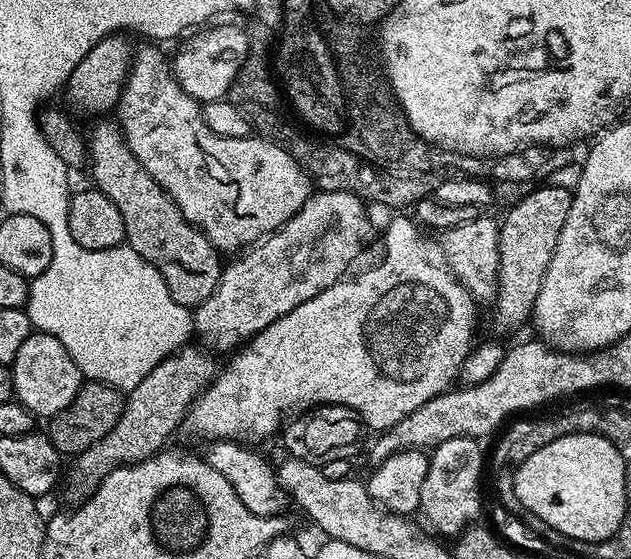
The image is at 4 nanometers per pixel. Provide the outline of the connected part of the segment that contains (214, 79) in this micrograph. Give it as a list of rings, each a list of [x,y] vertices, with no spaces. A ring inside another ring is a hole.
[[[227,22],[203,27],[191,36],[194,37],[191,40],[189,37],[183,43],[180,54],[177,56],[178,62],[173,67],[174,76],[193,100],[205,102],[223,99],[245,62],[247,53],[251,51],[251,37],[237,25]],[[214,26],[215,28],[210,28]]]

